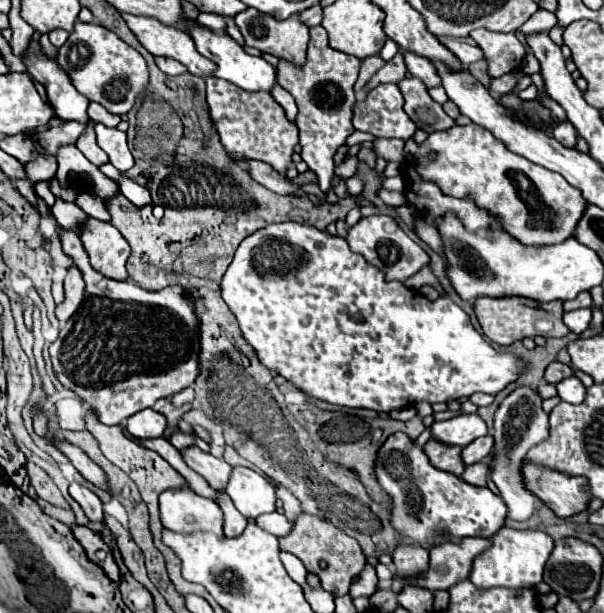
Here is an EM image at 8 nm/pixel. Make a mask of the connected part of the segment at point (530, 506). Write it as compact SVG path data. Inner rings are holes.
M518 386L512 390L498 406L494 414L494 450L492 450L492 472L490 478L500 490L502 500L508 506L508 518L512 520L528 520L536 512L538 498L530 494L524 486L524 474L522 466L526 460L526 454L532 446L538 446L548 438L550 426L548 426L548 414L542 410L542 396L532 386Z

